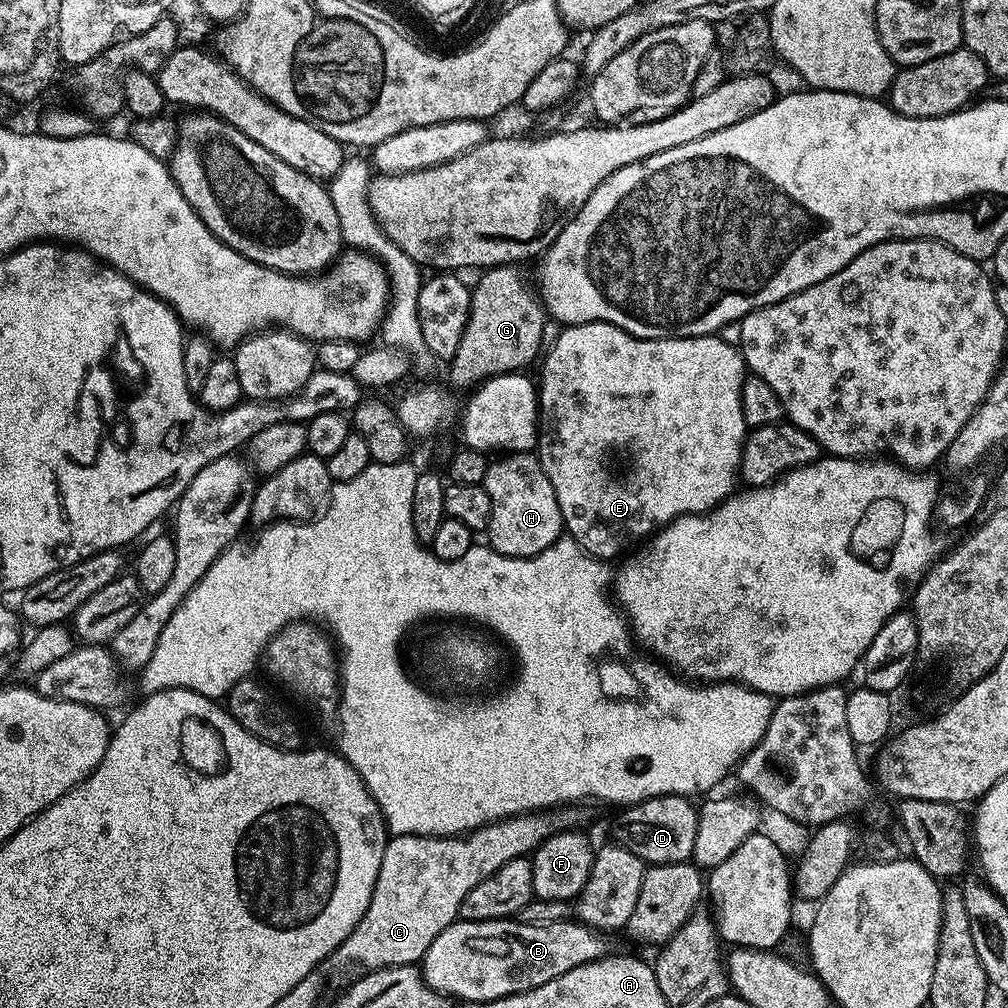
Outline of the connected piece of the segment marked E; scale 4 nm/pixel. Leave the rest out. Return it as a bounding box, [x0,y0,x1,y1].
[538,320,746,562]

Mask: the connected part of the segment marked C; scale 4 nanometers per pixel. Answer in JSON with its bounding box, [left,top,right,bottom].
[331,812,557,970]

